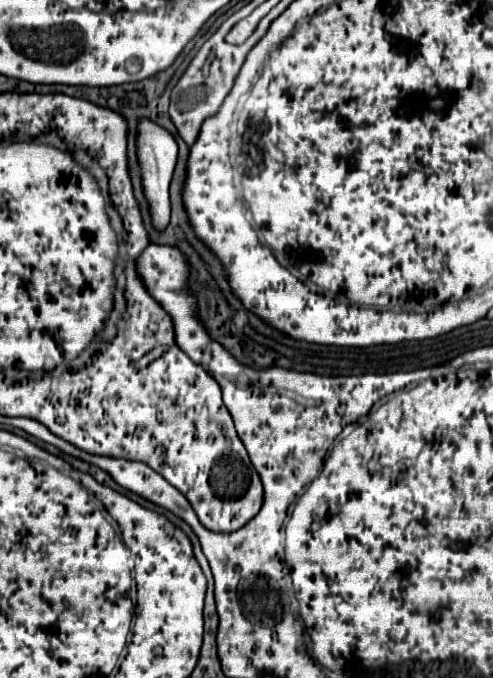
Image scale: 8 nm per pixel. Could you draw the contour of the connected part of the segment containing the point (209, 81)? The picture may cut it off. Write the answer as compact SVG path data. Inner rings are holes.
M253 3L243 7L241 11L233 13L205 43L203 47L197 51L197 55L191 59L189 67L185 69L185 73L181 75L177 87L171 91L171 103L169 103L169 117L173 121L173 125L177 127L179 131L179 137L191 147L199 135L199 129L201 129L201 123L211 117L213 113L217 113L217 109L221 107L223 99L227 97L227 93L231 91L233 87L233 81L245 61L245 55L249 53L249 49L241 49L239 45L229 45L225 43L225 35L227 31L237 23L241 21L243 17L247 17L249 13L253 11Z

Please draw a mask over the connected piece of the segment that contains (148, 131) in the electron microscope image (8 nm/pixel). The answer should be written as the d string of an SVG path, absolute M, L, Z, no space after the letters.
M141 117L137 125L137 161L139 161L139 171L141 171L143 195L149 203L151 223L157 231L165 231L165 227L169 225L169 183L171 183L173 169L177 163L177 143L167 129L155 125L153 121L145 117Z

